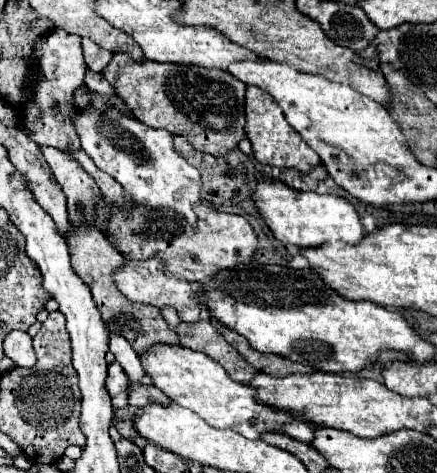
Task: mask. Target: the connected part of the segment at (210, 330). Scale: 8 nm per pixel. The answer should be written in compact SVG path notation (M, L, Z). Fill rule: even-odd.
M162 307L160 313L168 323L168 327L180 337L182 347L208 355L226 369L230 379L238 383L248 383L258 373L250 363L242 361L240 353L230 347L230 343L216 331L216 327L208 319L200 319L196 323L184 323L170 307Z

